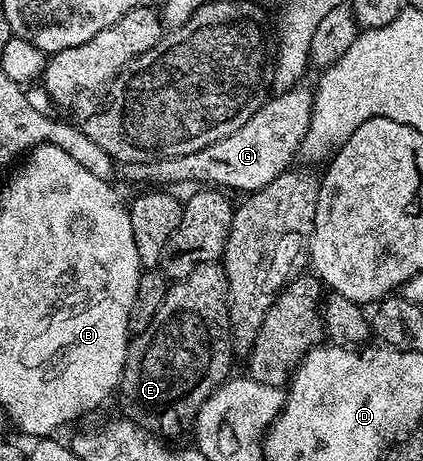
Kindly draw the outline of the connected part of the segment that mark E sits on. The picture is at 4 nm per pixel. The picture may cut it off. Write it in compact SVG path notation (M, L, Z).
M220 263L198 265L190 277L177 279L169 286L162 305L158 305L158 313L154 313L154 321L150 321L146 330L129 342L118 388L118 399L120 395L120 403L124 406L123 414L156 437L168 441L179 440L176 438L195 424L201 405L229 378L232 359L234 344L228 316L226 273Z

